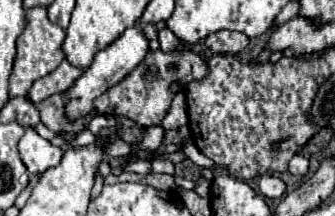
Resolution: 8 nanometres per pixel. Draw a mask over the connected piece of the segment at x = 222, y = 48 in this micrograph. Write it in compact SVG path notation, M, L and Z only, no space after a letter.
M220 30L210 34L206 40L208 48L214 54L238 54L240 50L244 50L248 46L248 36L244 36L242 32L230 32L230 30Z

